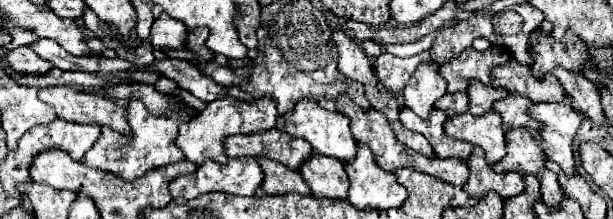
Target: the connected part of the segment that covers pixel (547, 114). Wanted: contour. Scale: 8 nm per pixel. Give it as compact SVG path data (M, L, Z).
M570 102L534 104L530 106L530 116L544 122L546 128L540 132L542 148L546 156L556 162L566 176L576 174L576 162L572 152L572 140L582 124L582 114L578 114Z

